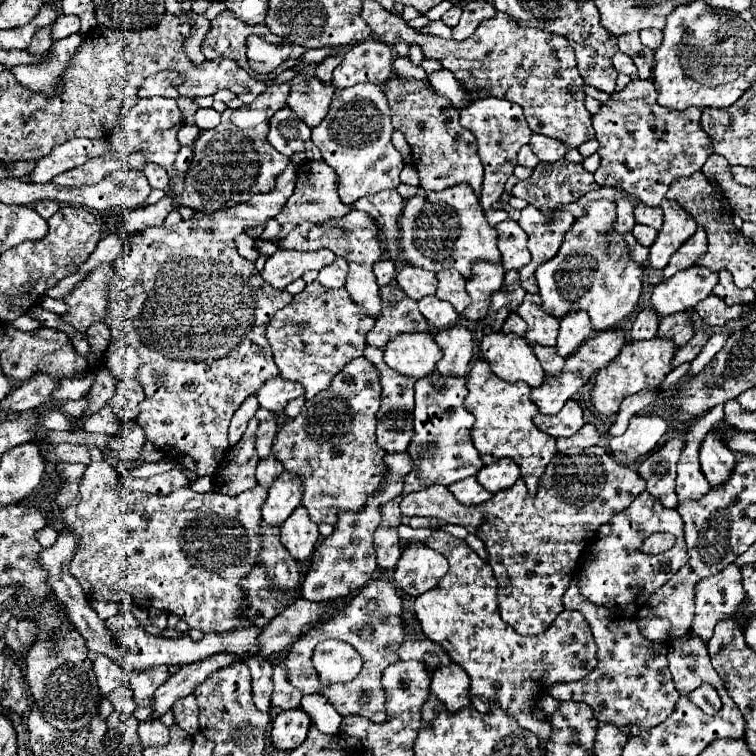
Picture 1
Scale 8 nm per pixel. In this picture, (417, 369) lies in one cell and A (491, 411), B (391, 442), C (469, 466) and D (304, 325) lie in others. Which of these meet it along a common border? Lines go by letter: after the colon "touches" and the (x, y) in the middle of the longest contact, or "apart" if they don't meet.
A: apart
B: touches (395, 369)
C: touches (425, 375)
D: apart

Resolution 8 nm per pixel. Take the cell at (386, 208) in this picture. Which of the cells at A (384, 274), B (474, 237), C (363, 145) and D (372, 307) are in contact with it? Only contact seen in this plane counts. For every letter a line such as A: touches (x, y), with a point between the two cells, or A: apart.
A: touches (389, 259)
B: touches (399, 230)
C: touches (372, 194)
D: touches (376, 225)

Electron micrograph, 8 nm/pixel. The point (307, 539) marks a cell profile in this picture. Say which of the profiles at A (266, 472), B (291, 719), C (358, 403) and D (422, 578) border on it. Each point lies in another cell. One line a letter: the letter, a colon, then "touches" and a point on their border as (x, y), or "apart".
A: apart
B: apart
C: touches (308, 514)
D: apart

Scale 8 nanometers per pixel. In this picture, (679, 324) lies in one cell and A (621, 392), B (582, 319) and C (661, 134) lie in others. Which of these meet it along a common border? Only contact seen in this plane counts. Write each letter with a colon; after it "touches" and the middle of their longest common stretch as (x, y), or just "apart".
A: touches (671, 338)
B: apart
C: apart

